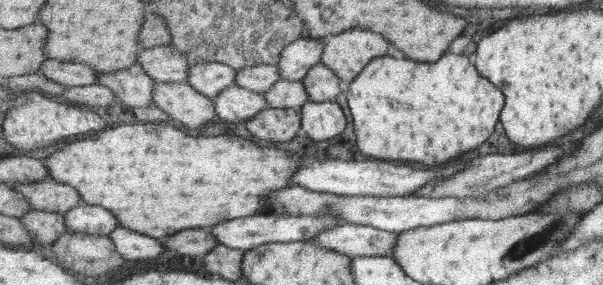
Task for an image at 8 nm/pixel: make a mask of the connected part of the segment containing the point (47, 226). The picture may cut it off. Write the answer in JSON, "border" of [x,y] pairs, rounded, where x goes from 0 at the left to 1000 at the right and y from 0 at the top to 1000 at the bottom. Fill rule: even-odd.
{"border":[[[53,737],[36,765],[38,782],[65,860],[90,856],[113,814],[108,751],[86,751]]]}

